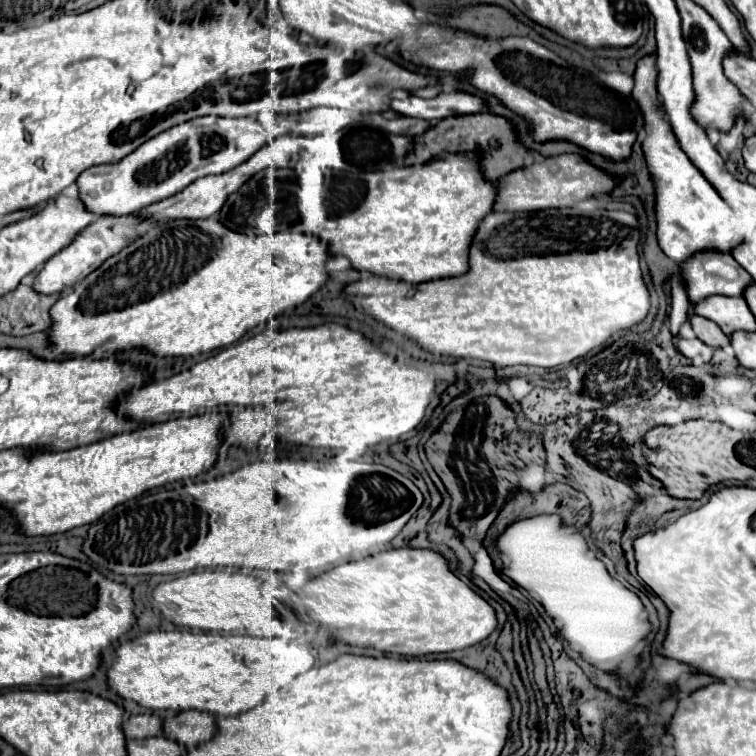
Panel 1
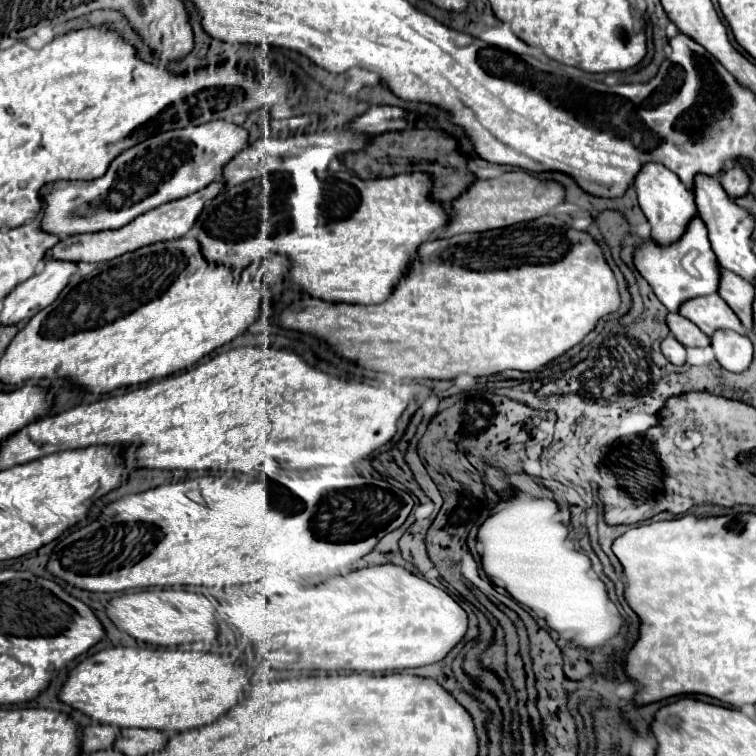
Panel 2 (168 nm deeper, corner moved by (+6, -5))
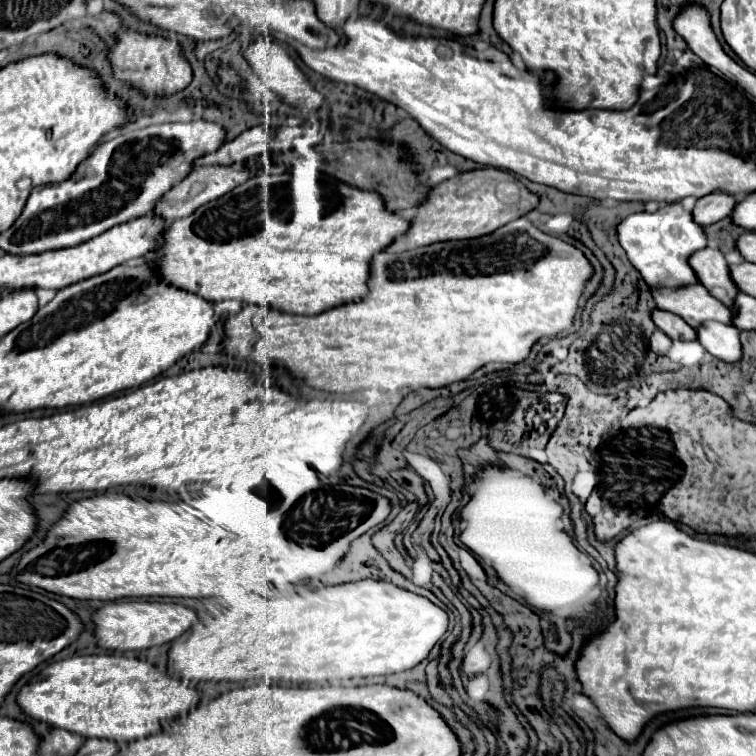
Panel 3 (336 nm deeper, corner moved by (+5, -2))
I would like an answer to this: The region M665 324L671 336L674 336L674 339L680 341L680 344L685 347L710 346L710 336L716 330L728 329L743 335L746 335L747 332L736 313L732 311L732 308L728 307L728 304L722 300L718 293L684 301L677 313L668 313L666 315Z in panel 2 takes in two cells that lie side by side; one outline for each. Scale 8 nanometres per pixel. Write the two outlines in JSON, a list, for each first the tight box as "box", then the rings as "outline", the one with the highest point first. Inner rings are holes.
[{"box":[677,293,747,337],"outline":[[[718,293],[684,301],[677,314],[699,326],[700,331],[709,337],[716,330],[723,329],[733,330],[743,335],[746,335],[747,332],[736,313],[728,307]]]},{"box":[665,313,710,347],"outline":[[[668,313],[665,324],[671,336],[674,336],[674,339],[680,341],[680,344],[685,347],[710,346],[710,337],[701,332],[699,326],[680,314]]]}]

